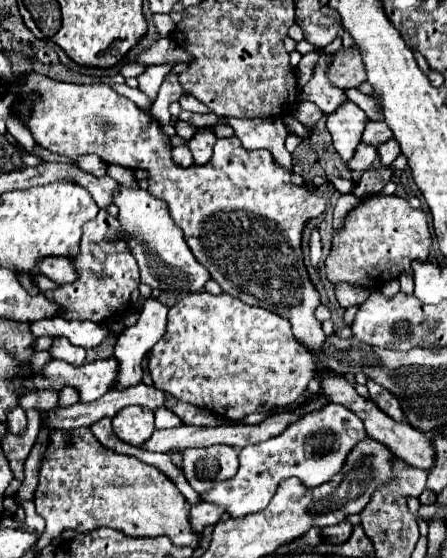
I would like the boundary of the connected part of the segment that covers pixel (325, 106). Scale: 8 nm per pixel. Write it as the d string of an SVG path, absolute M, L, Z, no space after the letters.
M324 49L318 51L318 63L314 67L312 79L304 87L300 87L300 97L316 103L324 113L336 111L340 103L346 101L344 91L330 87L330 79L326 79L326 67L330 67L330 59L334 59L334 53L326 53Z

